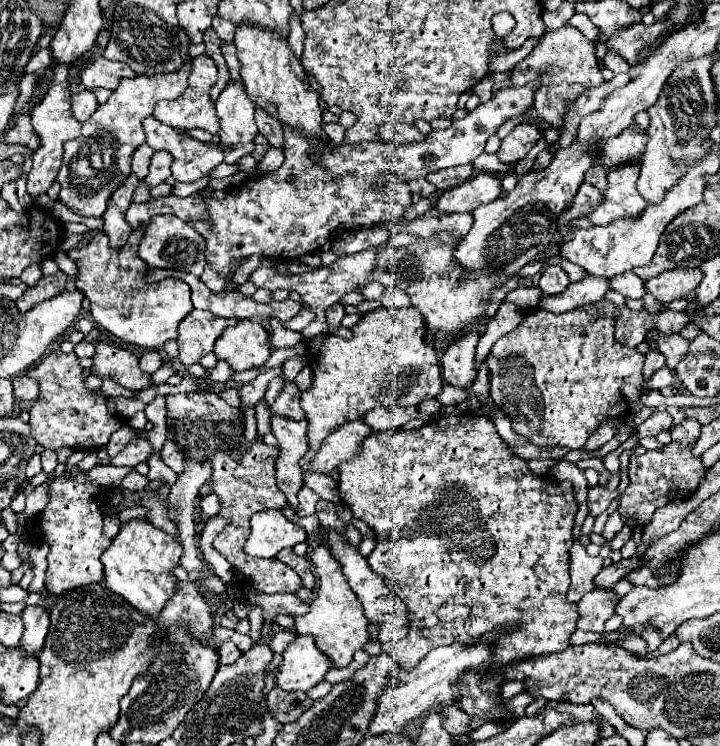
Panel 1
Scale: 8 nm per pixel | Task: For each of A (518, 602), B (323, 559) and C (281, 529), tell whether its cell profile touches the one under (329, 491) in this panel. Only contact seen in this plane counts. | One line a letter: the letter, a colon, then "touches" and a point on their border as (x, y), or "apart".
A: touches (338, 492)
B: apart
C: apart

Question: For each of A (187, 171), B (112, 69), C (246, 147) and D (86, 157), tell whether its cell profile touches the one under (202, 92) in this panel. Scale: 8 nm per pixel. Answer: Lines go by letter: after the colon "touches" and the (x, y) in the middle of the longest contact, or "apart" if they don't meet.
A: touches (168, 124)
B: apart
C: touches (216, 118)
D: touches (180, 94)

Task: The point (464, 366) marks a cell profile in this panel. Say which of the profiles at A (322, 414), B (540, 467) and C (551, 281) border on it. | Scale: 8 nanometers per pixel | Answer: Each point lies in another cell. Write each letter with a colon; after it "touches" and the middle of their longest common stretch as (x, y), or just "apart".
A: touches (441, 371)
B: apart
C: apart

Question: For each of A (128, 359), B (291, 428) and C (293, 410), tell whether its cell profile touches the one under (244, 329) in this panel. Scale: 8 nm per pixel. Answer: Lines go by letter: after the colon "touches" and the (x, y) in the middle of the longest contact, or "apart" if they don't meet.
A: apart
B: apart
C: apart

